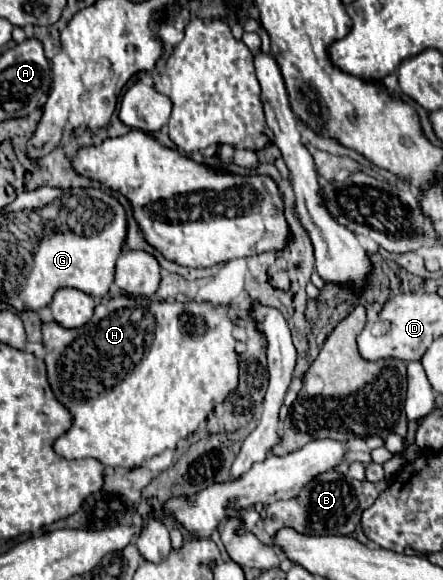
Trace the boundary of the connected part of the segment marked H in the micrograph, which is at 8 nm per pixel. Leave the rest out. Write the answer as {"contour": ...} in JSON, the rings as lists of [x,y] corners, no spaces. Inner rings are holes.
{"contour":[[[117,296],[111,300],[105,300],[101,304],[95,306],[95,314],[91,318],[91,322],[87,322],[81,328],[75,330],[67,330],[61,328],[55,322],[43,324],[43,346],[45,346],[45,364],[47,364],[47,378],[49,378],[49,386],[55,394],[55,398],[71,412],[71,428],[59,436],[53,442],[53,450],[69,460],[77,460],[77,458],[95,458],[99,460],[103,466],[113,466],[113,468],[139,468],[143,460],[153,458],[165,450],[173,450],[177,446],[177,442],[181,438],[187,438],[189,434],[193,434],[197,430],[197,426],[207,418],[207,414],[225,400],[225,396],[229,392],[233,392],[237,388],[237,370],[239,370],[239,362],[237,362],[237,352],[235,352],[235,338],[231,336],[235,328],[235,322],[229,320],[229,308],[227,306],[215,306],[209,302],[149,302],[147,298],[127,298],[127,296]]]}

